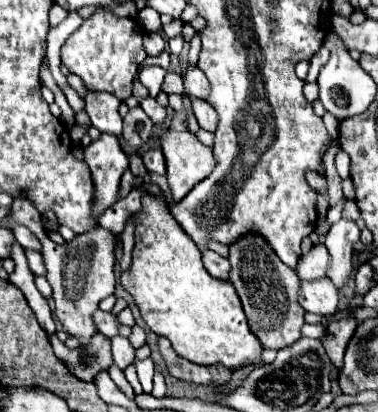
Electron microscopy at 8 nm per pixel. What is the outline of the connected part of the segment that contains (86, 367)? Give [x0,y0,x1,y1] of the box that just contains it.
[50,334,112,382]

